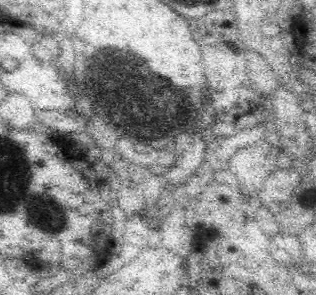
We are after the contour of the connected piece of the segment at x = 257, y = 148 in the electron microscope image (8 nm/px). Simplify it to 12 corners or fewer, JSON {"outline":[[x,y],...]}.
{"outline":[[266,141],[230,159],[238,181],[262,181],[280,167],[279,147]]}

